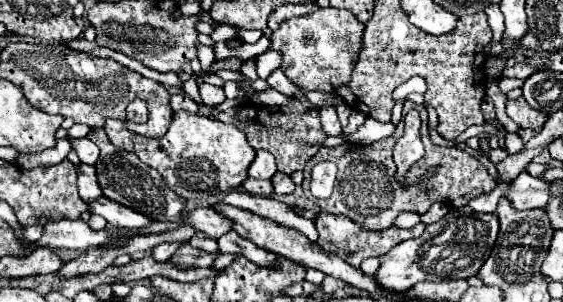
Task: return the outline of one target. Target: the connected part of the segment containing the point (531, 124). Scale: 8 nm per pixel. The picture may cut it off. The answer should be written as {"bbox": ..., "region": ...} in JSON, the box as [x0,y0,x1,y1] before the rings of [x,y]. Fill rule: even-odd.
{"bbox":[507,96,547,128],"region":[[[523,96],[517,100],[507,100],[507,116],[521,128],[541,128],[547,122],[547,116],[533,110]]]}

